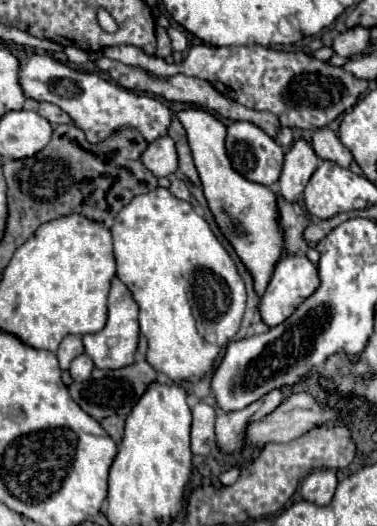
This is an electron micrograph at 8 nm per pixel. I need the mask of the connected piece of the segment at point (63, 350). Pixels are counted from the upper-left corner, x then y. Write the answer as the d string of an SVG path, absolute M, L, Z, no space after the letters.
M68 334L68 336L60 342L60 346L58 346L58 350L56 350L60 368L62 368L62 370L68 370L70 362L72 362L76 356L80 356L80 354L84 354L82 338L80 338L80 336L74 336L74 334Z

